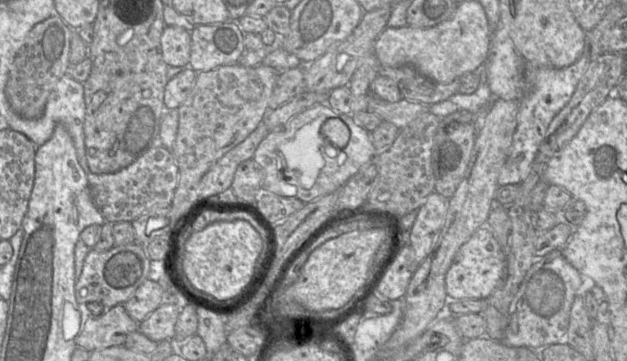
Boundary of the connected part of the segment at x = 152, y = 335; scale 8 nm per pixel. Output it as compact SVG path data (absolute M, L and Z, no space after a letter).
M162 303L143 321L139 322L138 331L156 342L173 340L175 324L180 312L181 304Z

